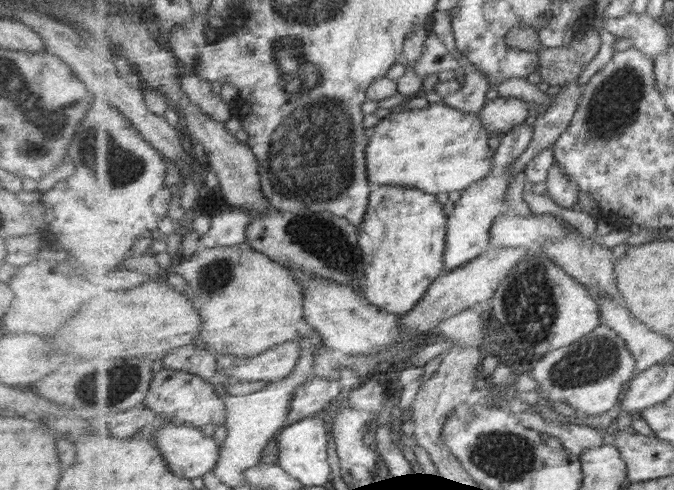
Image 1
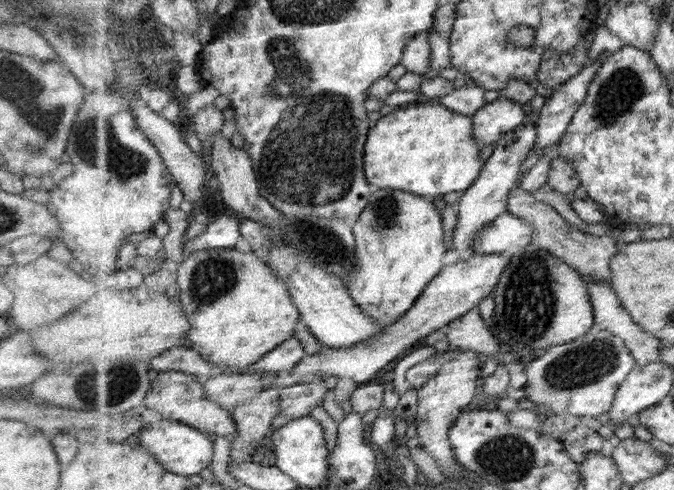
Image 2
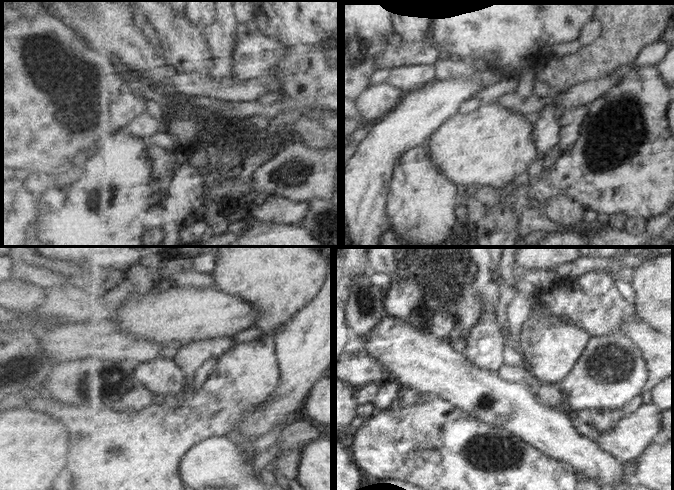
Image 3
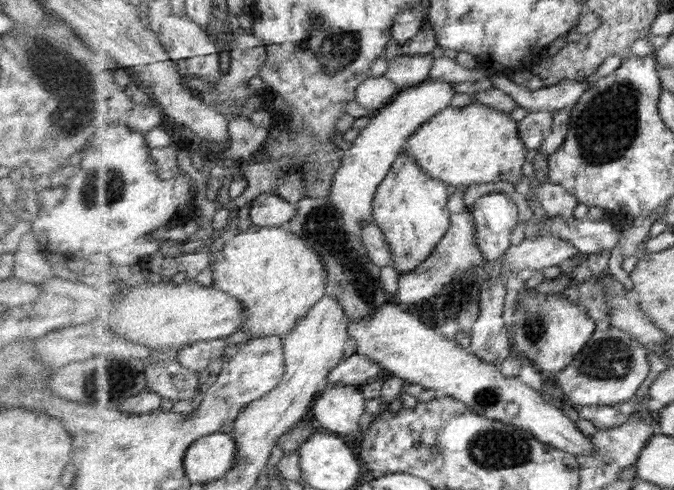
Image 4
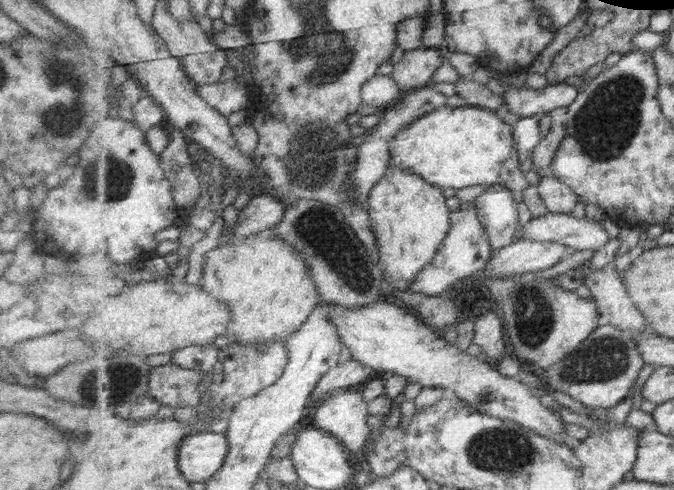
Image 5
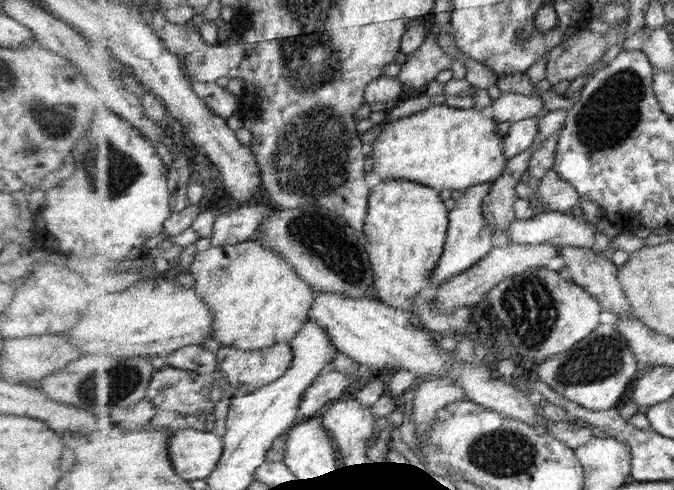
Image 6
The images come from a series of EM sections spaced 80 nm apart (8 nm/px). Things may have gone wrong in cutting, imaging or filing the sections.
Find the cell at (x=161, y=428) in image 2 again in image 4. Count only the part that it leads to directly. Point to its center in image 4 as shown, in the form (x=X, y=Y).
(x=212, y=458)

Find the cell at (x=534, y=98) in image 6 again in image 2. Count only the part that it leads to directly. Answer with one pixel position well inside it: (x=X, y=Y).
(x=496, y=119)

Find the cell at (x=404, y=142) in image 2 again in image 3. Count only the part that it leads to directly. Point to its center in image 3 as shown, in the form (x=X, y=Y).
(x=492, y=148)

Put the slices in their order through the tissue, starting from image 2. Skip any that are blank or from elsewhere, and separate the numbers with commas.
2, 1, 6, 5, 4, 3

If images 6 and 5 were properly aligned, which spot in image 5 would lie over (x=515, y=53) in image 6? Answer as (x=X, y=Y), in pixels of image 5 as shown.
(x=515, y=53)

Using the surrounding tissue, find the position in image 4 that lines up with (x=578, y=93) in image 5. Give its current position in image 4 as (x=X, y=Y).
(x=578, y=93)

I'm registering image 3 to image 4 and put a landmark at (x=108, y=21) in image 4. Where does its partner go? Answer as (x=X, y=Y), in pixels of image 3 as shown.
(x=111, y=22)

